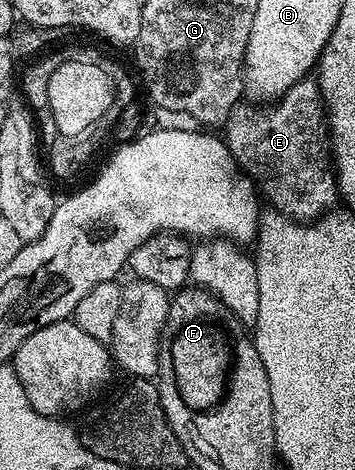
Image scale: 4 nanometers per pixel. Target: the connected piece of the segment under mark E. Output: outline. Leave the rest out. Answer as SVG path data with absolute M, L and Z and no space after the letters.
M305 79L294 83L294 87L281 95L279 101L267 107L257 107L252 103L237 105L223 126L222 136L228 142L228 150L232 152L236 164L252 178L257 190L272 200L271 208L275 212L283 213L293 221L307 223L323 217L338 201L336 170L330 156L330 138L326 128L326 110L324 102L320 100L320 86L315 80Z

